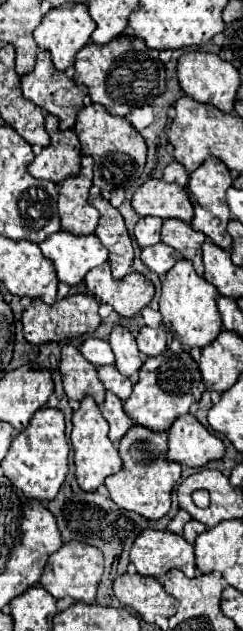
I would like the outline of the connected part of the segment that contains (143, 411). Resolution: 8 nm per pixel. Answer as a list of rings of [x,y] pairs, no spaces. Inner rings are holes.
[[[165,351],[155,359],[147,359],[139,371],[139,383],[133,385],[131,397],[123,403],[125,413],[137,423],[151,431],[169,431],[173,421],[185,413],[189,407],[201,399],[203,381],[199,373],[199,365],[191,359],[187,351],[173,353]]]

